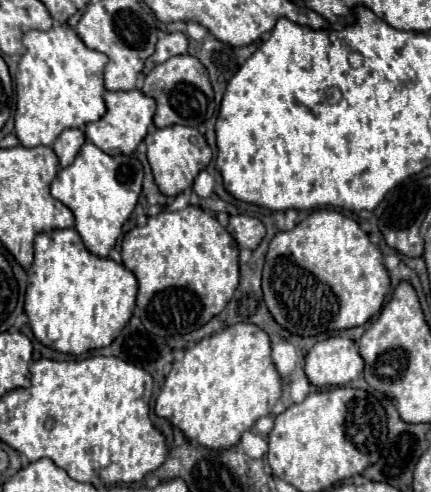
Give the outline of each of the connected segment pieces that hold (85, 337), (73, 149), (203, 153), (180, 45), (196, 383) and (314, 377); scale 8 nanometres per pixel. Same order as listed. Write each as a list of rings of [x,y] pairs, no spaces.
[[[56,228],[42,232],[34,240],[34,262],[28,270],[28,290],[24,312],[32,326],[34,336],[44,344],[64,354],[84,354],[94,348],[110,346],[110,342],[122,332],[136,306],[136,278],[134,274],[110,258],[98,258],[90,254],[74,228]]]
[[[68,128],[68,130],[64,130],[56,138],[56,142],[54,142],[52,148],[58,154],[58,160],[60,160],[62,168],[66,168],[68,164],[72,164],[74,156],[78,154],[78,150],[80,150],[80,146],[84,142],[86,142],[86,136],[84,136],[84,132],[80,128]]]
[[[174,124],[168,128],[154,128],[144,138],[144,142],[148,146],[148,162],[152,166],[154,180],[158,184],[158,188],[162,190],[162,194],[166,194],[166,196],[176,196],[176,194],[184,192],[186,188],[190,188],[194,178],[198,176],[198,172],[204,170],[208,166],[208,162],[212,160],[212,150],[210,150],[206,138],[192,126]]]
[[[170,32],[170,34],[160,34],[158,44],[156,44],[156,52],[144,62],[144,74],[148,74],[156,64],[162,64],[164,60],[178,56],[178,54],[186,54],[188,52],[188,38],[182,32]]]
[[[234,324],[208,338],[202,338],[184,352],[180,362],[172,364],[170,374],[156,398],[156,414],[170,420],[186,438],[198,440],[206,448],[228,448],[240,442],[242,432],[250,430],[254,422],[268,416],[272,406],[280,400],[282,382],[270,356],[270,338],[256,324]]]
[[[330,336],[326,340],[316,342],[304,364],[304,372],[308,380],[318,388],[330,388],[330,386],[346,386],[350,380],[362,376],[364,370],[364,358],[358,352],[358,344],[346,336]]]

